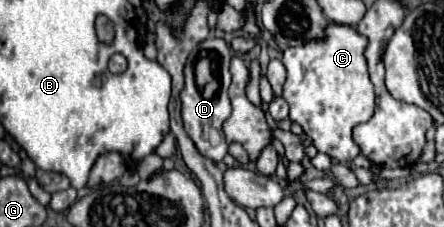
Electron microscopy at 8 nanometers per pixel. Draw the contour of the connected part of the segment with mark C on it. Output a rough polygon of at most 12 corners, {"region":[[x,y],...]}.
{"region":[[330,23],[284,51],[290,121],[352,163],[374,115],[366,37]]}

